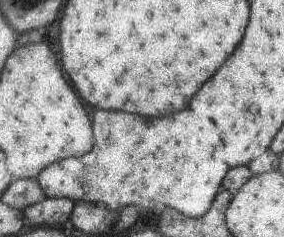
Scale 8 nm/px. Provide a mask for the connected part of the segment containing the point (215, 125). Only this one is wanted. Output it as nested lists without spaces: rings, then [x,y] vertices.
[[[183,109],[181,113],[173,113],[169,117],[147,119],[147,117],[141,117],[141,115],[129,115],[129,113],[119,113],[119,111],[93,111],[93,129],[97,129],[97,149],[93,149],[93,153],[86,153],[79,157],[56,161],[48,165],[47,168],[44,168],[35,179],[47,198],[69,198],[74,202],[84,201],[92,204],[105,203],[105,205],[109,205],[109,209],[119,209],[119,207],[127,207],[127,205],[139,205],[143,209],[151,209],[153,207],[153,199],[155,199],[155,203],[171,207],[179,213],[185,214],[187,217],[196,218],[204,216],[208,212],[208,209],[212,207],[216,196],[220,193],[223,183],[221,179],[225,177],[225,173],[229,169],[232,169],[233,161],[227,157],[227,151],[223,151],[225,137],[219,135],[219,131],[221,131],[219,121],[213,121],[213,119],[207,119],[207,117],[201,117],[201,115],[197,117],[195,113],[197,113],[197,109],[191,109],[191,111]]]

